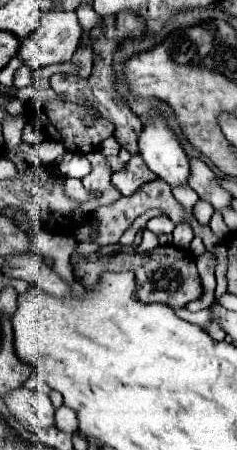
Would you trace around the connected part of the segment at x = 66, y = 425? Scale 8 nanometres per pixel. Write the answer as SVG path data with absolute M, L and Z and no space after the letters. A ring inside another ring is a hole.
M62 405L60 409L56 409L56 429L66 431L66 433L74 433L78 429L78 419L70 411L70 407Z

